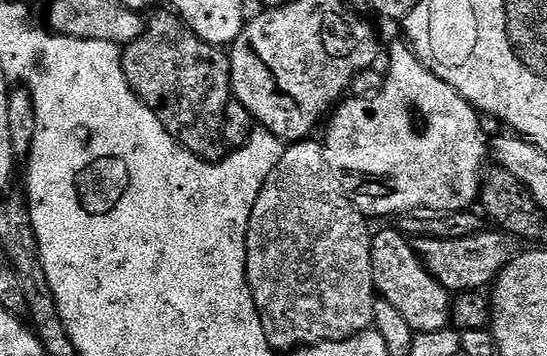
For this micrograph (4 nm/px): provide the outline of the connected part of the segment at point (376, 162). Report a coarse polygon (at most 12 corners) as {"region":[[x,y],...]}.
{"region":[[407,41],[324,155],[369,219],[469,209],[481,115]]}

